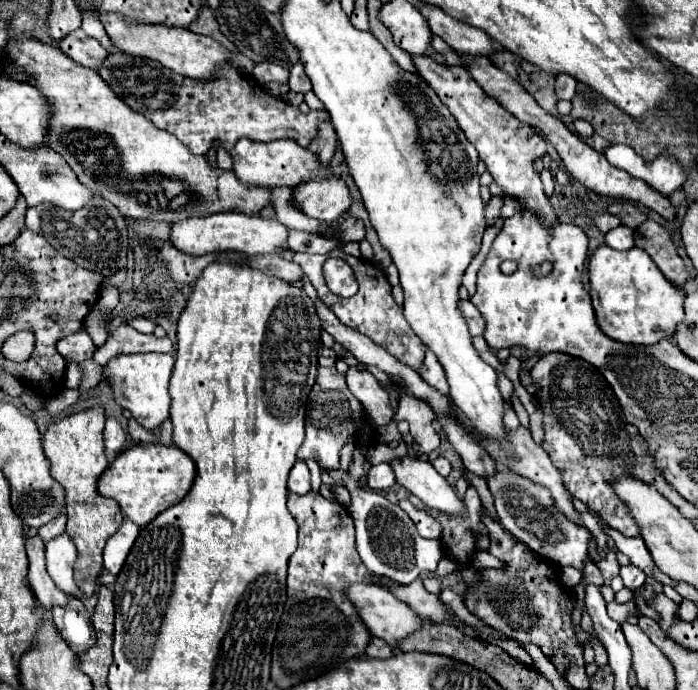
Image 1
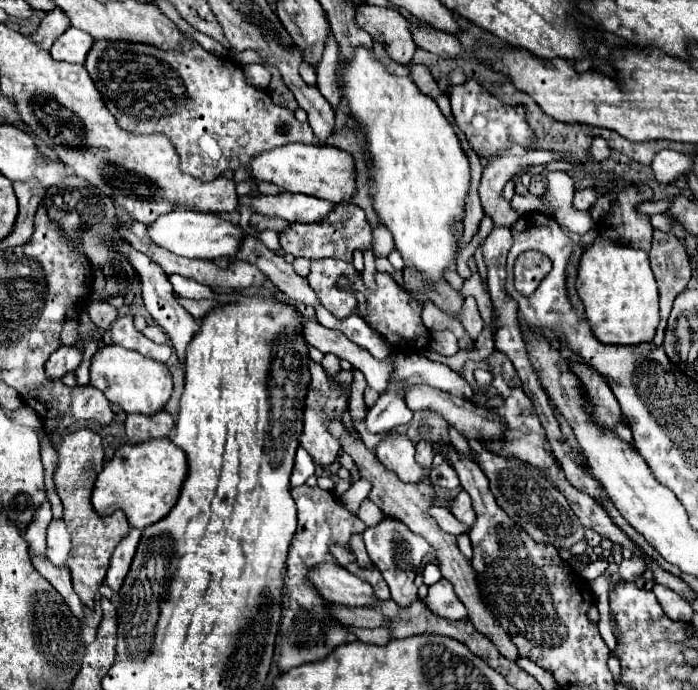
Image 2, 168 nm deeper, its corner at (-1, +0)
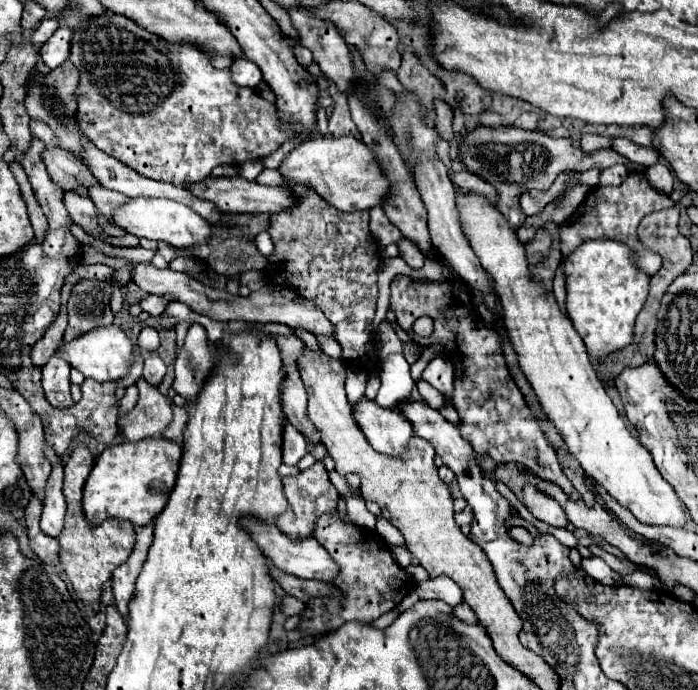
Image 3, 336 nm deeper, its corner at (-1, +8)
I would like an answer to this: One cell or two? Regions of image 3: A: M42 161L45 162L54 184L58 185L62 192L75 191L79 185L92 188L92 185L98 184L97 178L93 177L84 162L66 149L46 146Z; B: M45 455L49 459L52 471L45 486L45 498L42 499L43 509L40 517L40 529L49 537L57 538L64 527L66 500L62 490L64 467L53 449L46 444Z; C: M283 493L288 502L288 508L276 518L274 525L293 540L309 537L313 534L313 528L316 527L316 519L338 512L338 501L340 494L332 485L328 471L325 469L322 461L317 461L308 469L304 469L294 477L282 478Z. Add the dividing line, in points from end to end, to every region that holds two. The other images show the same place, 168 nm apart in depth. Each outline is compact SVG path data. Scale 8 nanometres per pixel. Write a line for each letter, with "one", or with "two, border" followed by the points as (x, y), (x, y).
A: one
B: one
C: one

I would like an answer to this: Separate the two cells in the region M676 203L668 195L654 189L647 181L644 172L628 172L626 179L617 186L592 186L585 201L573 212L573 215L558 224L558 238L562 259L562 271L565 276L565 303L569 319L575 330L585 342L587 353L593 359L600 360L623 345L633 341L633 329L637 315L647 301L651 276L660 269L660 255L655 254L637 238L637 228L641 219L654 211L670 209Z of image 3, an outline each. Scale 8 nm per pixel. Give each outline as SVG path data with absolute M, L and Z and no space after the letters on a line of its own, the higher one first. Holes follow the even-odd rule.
M643 171L628 172L626 179L617 186L592 186L587 192L585 201L579 205L573 215L558 224L561 253L563 256L567 256L584 241L606 237L627 245L631 250L634 265L651 278L660 269L660 255L648 251L645 246L642 246L641 240L637 238L637 228L645 215L654 213L654 211L670 209L675 204L668 195L660 193L652 187Z
M606 237L584 241L562 259L569 319L585 342L587 353L600 360L633 341L637 315L647 301L650 277L635 265L627 245Z

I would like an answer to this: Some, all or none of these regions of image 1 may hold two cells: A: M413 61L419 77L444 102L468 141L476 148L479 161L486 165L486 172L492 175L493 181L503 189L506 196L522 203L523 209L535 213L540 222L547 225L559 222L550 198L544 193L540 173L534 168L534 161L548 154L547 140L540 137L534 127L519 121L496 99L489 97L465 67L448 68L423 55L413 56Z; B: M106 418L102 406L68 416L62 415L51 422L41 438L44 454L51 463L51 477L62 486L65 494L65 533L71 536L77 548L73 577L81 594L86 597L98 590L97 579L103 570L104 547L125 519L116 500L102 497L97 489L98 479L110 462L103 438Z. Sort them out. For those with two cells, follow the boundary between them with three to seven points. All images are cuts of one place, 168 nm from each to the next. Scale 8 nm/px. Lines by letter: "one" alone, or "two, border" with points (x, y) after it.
A: one
B: one

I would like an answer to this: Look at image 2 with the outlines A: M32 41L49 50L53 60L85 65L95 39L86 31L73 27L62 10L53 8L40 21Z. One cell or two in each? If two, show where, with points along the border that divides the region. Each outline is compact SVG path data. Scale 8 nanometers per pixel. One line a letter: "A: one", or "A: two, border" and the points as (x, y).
A: two, border (72, 26), (69, 26), (52, 43), (50, 50)

